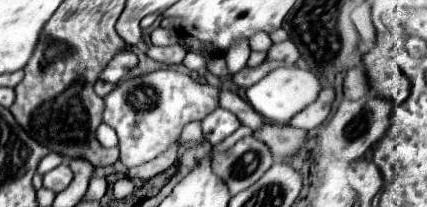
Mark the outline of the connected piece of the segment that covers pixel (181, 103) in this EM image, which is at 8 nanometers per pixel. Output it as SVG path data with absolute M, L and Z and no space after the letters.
M157 69L157 71L117 83L113 87L113 91L103 97L103 103L105 103L103 123L107 123L109 127L113 127L117 131L119 149L121 149L121 163L125 167L143 165L143 163L159 157L161 153L165 153L171 145L177 145L181 139L181 131L187 123L207 117L217 107L217 91L219 91L217 87L203 85L203 83L199 83L199 81L191 79L189 75L175 71L175 69Z

